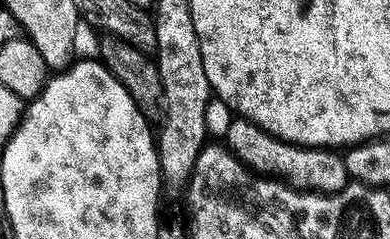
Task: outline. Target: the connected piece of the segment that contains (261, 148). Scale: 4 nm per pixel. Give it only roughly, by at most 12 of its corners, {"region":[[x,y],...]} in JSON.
{"region":[[239,115],[223,140],[248,169],[293,189],[337,193],[335,148],[294,145]]}

